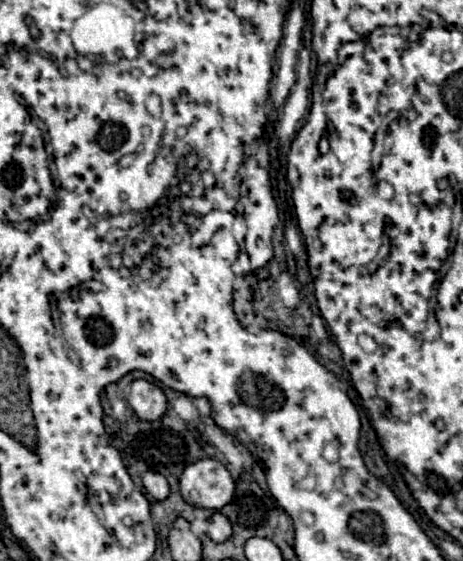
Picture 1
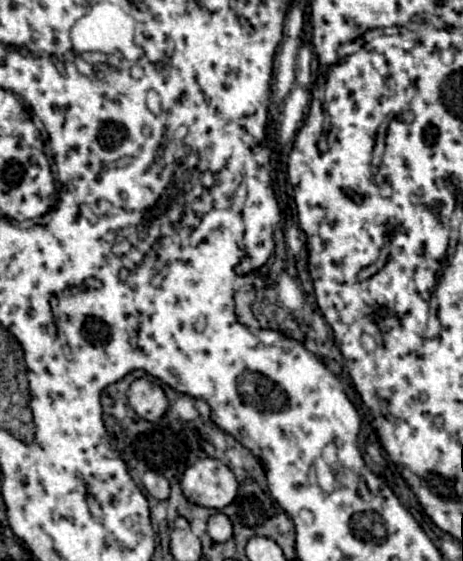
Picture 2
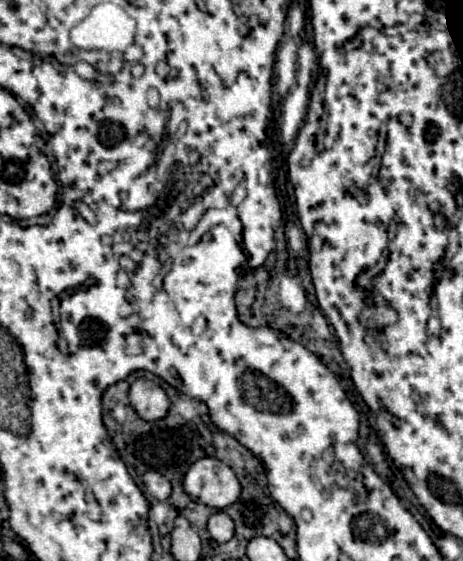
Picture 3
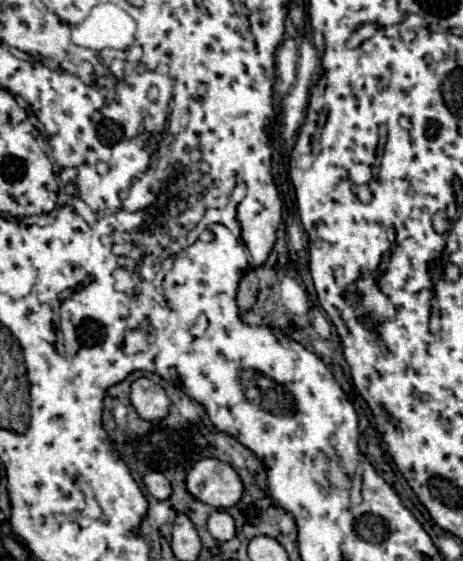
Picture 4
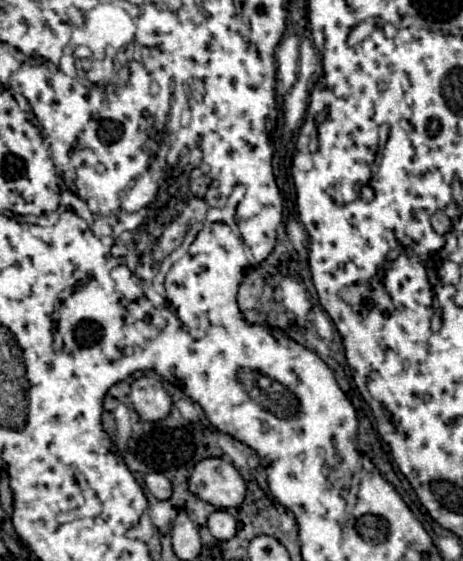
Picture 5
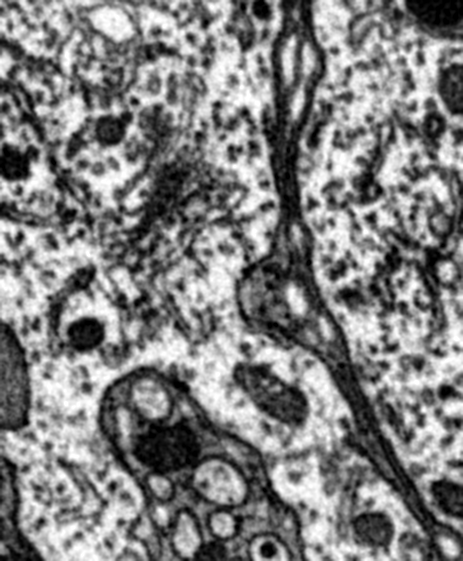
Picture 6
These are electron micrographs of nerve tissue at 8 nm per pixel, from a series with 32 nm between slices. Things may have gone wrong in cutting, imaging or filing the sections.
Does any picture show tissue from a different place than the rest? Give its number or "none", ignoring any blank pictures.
none

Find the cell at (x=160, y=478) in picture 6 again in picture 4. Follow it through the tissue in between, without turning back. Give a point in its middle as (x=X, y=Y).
(x=158, y=486)

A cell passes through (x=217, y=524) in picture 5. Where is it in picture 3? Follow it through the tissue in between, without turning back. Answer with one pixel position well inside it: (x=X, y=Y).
(x=220, y=525)

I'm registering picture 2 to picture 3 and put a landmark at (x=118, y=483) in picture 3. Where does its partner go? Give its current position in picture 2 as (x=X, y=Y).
(x=118, y=483)

